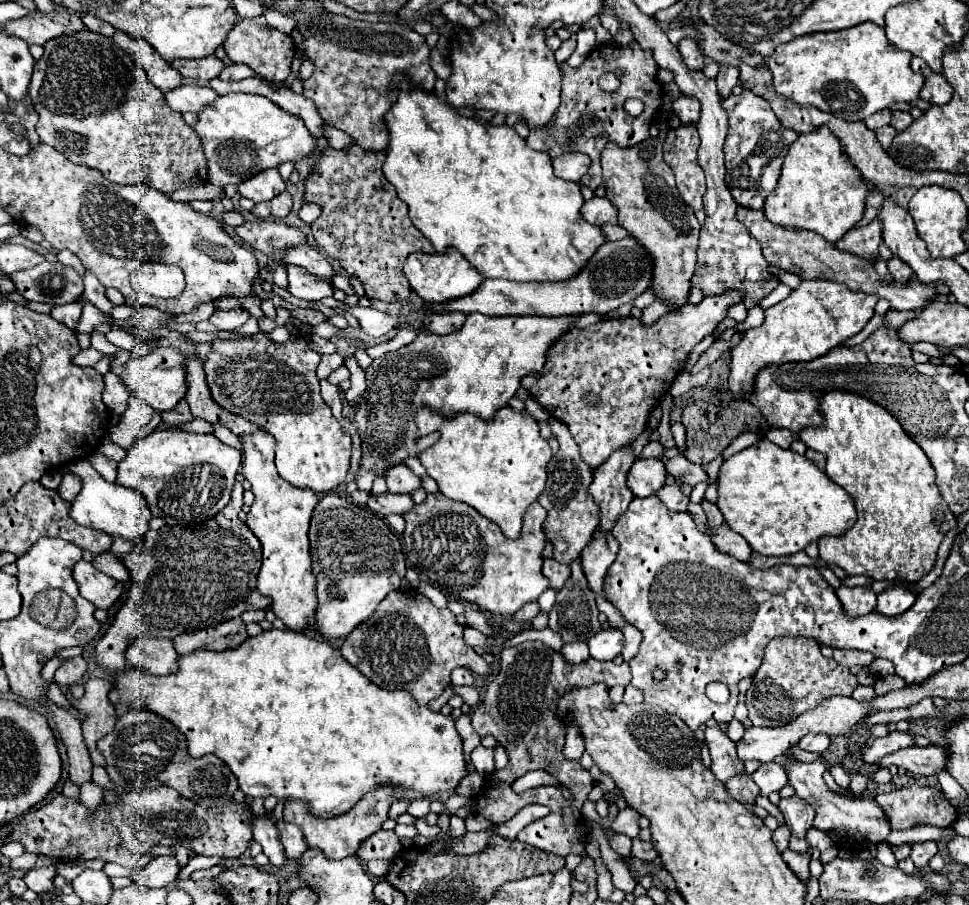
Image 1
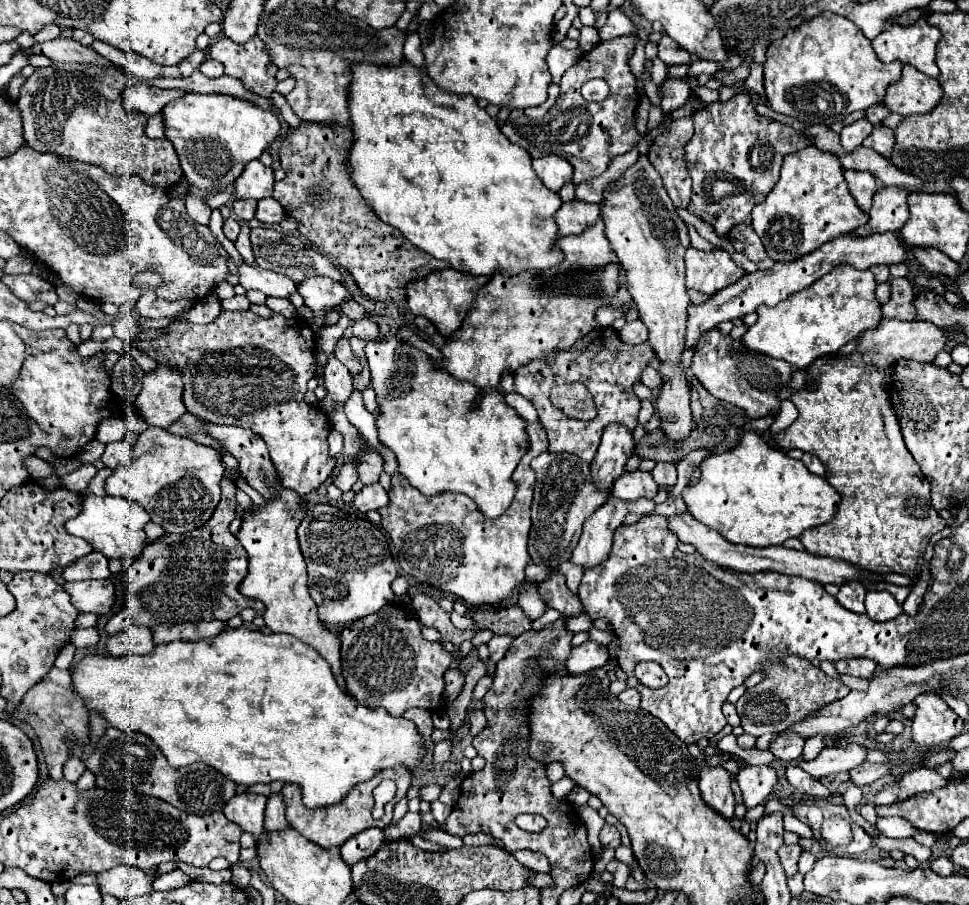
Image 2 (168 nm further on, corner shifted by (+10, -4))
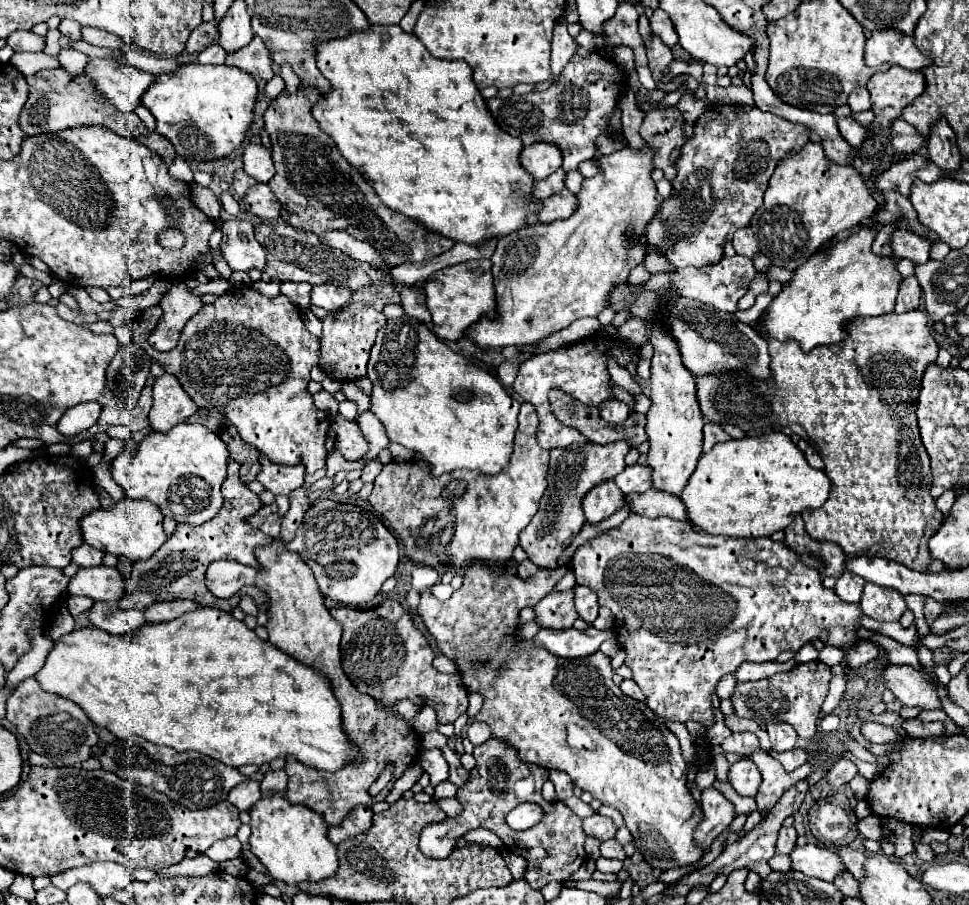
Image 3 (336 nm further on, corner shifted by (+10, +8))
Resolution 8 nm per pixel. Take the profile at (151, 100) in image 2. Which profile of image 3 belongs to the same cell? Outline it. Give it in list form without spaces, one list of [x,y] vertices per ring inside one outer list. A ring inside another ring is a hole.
[[[92,58],[84,72],[94,80],[96,88],[122,112],[134,112],[140,106],[144,92],[154,82],[154,74],[150,72],[102,58]]]

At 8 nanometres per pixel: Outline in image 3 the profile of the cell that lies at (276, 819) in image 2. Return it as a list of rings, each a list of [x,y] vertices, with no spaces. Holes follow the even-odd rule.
[[[270,770],[264,774],[264,780],[262,780],[262,794],[284,794],[286,792],[286,782],[288,782],[288,776],[284,770]]]

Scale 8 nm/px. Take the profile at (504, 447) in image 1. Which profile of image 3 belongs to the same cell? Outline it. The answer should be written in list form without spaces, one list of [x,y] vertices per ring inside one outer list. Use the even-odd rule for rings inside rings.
[[[410,316],[388,320],[386,326],[378,330],[376,342],[372,346],[368,378],[374,384],[374,390],[370,394],[372,412],[382,422],[386,436],[390,438],[390,442],[402,444],[404,448],[412,450],[414,458],[428,462],[430,476],[442,476],[458,468],[494,476],[510,464],[520,404],[508,396],[496,376],[470,366],[462,354],[452,352],[442,340],[438,340],[426,328],[426,324]]]

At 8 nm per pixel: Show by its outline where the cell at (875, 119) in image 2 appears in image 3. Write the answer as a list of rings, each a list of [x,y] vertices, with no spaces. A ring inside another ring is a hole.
[[[856,88],[850,98],[848,98],[848,106],[852,108],[852,112],[862,112],[862,110],[870,110],[872,108],[872,100],[866,88]]]

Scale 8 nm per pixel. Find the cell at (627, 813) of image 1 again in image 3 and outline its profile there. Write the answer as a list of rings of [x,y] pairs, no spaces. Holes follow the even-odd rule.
[[[594,814],[594,816],[590,816],[590,818],[584,818],[582,828],[584,828],[584,832],[586,832],[588,836],[598,838],[600,842],[614,838],[614,834],[616,834],[614,822],[612,822],[610,818],[606,818],[606,816],[600,816],[600,814]]]

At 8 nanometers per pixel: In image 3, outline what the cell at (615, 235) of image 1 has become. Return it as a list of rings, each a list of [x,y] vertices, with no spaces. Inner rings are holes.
[[[626,146],[610,156],[600,156],[600,166],[602,170],[594,178],[584,180],[584,186],[578,194],[578,208],[570,218],[550,224],[538,222],[498,240],[490,260],[494,266],[508,266],[504,268],[504,286],[508,288],[510,306],[504,310],[504,314],[498,310],[496,318],[482,316],[464,332],[464,336],[470,338],[474,346],[480,350],[490,350],[510,344],[530,344],[570,326],[578,318],[598,316],[598,312],[606,308],[606,296],[610,296],[612,288],[626,282],[630,270],[644,260],[646,226],[658,210],[658,192],[650,178],[650,172],[654,168],[652,150],[648,148],[634,152]]]

